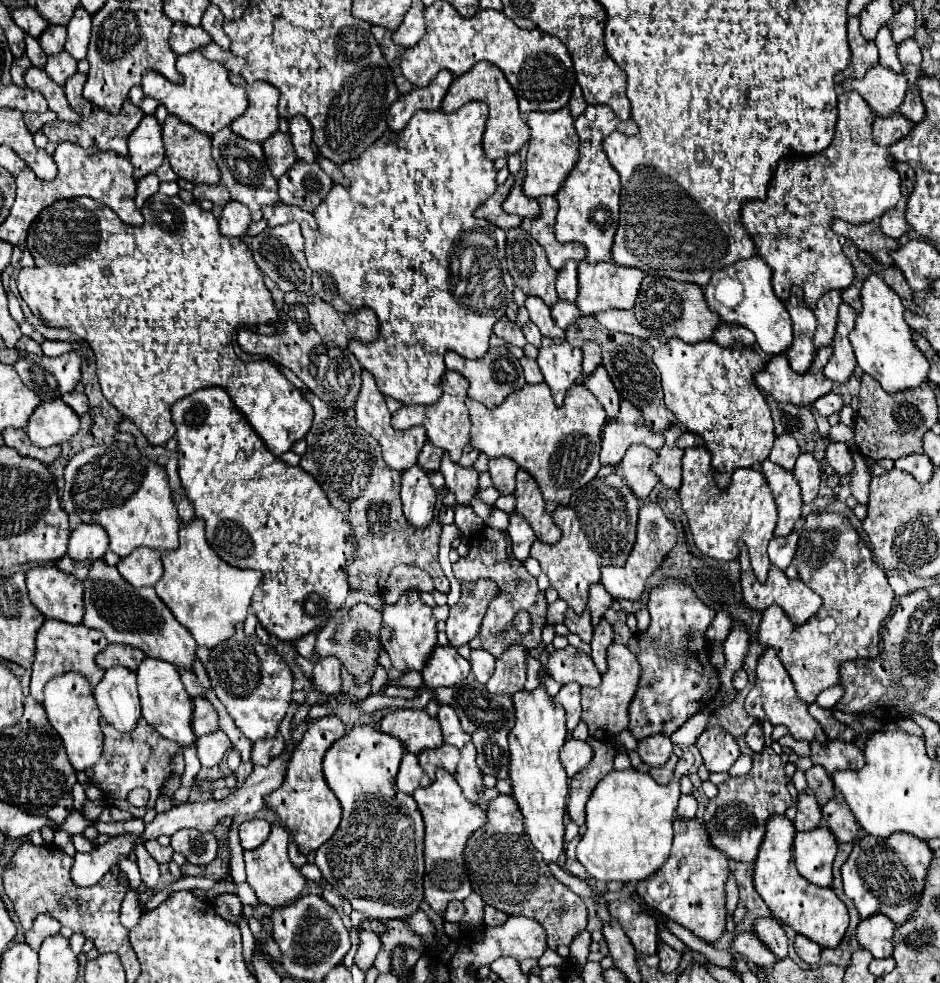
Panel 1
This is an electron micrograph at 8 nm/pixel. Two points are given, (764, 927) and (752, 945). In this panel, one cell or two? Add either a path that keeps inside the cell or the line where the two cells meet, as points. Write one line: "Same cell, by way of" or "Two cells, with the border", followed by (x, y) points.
Two cells, with the border (753, 931), (775, 954), (777, 959)

